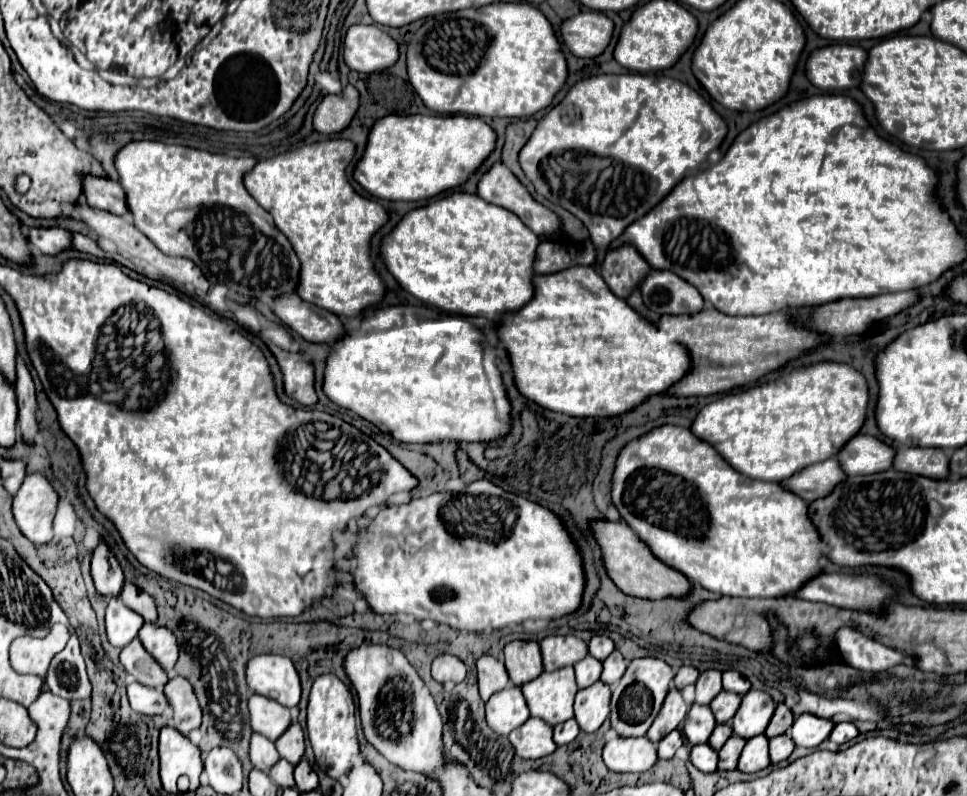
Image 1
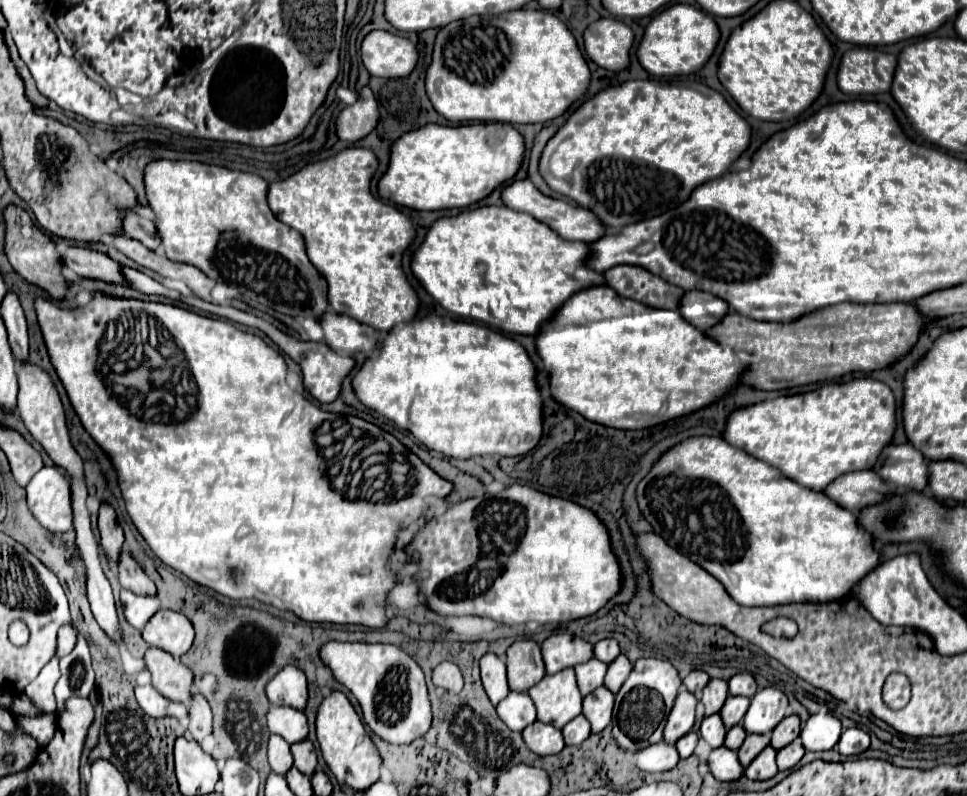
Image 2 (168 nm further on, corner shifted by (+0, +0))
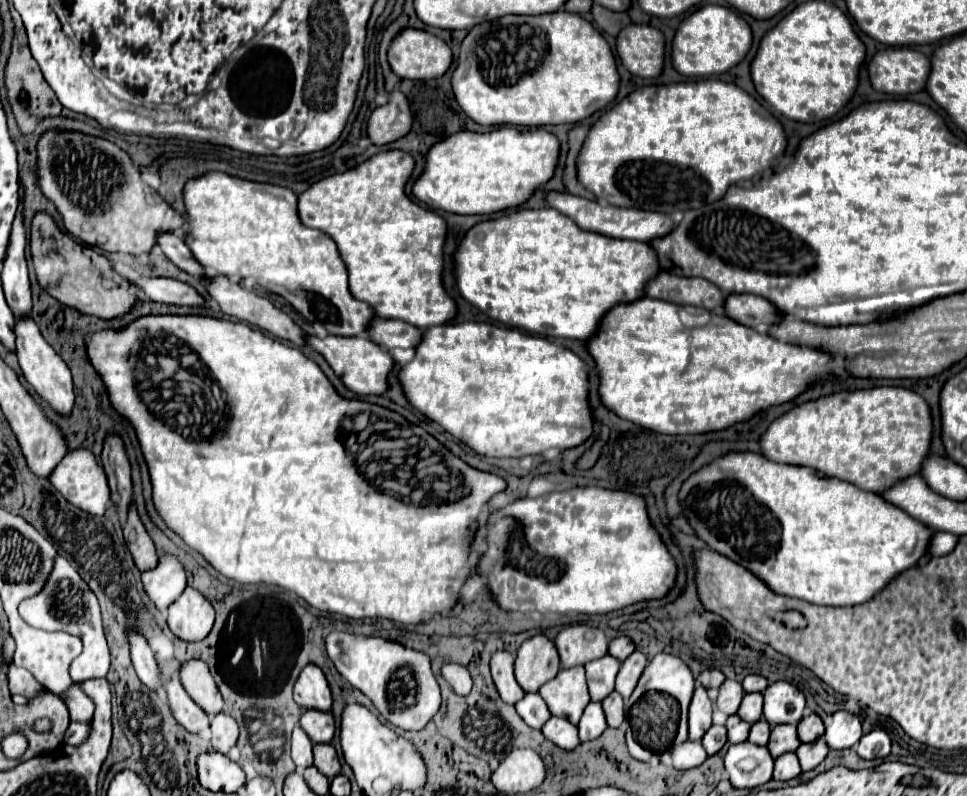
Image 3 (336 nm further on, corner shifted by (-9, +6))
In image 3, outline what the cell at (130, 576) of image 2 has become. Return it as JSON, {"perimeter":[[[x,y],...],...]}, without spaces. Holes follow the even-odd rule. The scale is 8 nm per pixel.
{"perimeter":[[[135,501],[129,505],[127,515],[123,515],[123,535],[127,541],[127,547],[135,559],[135,565],[141,571],[147,571],[151,567],[155,567],[157,563],[157,549],[145,529],[145,525],[141,523],[141,517],[137,513]]]}

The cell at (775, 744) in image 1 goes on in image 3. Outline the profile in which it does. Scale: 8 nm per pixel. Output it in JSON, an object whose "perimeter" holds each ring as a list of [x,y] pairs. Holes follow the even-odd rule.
{"perimeter":[[[819,737],[815,743],[803,743],[797,751],[797,757],[799,757],[799,763],[801,763],[801,769],[803,771],[811,771],[815,769],[829,753],[829,747],[825,743],[823,737]]]}

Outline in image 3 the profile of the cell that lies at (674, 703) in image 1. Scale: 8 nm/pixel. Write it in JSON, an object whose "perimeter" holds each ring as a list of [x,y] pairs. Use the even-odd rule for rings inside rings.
{"perimeter":[[[697,687],[691,707],[689,707],[689,739],[701,741],[703,733],[711,727],[711,699],[705,687]]]}

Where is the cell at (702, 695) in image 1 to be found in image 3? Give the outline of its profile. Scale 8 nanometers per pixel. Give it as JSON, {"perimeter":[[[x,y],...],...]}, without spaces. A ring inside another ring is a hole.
{"perimeter":[[[727,679],[723,683],[723,687],[719,689],[719,697],[717,697],[717,707],[725,713],[725,715],[735,715],[739,705],[741,705],[741,699],[743,699],[745,691],[741,687],[739,681],[733,681],[733,679]]]}

